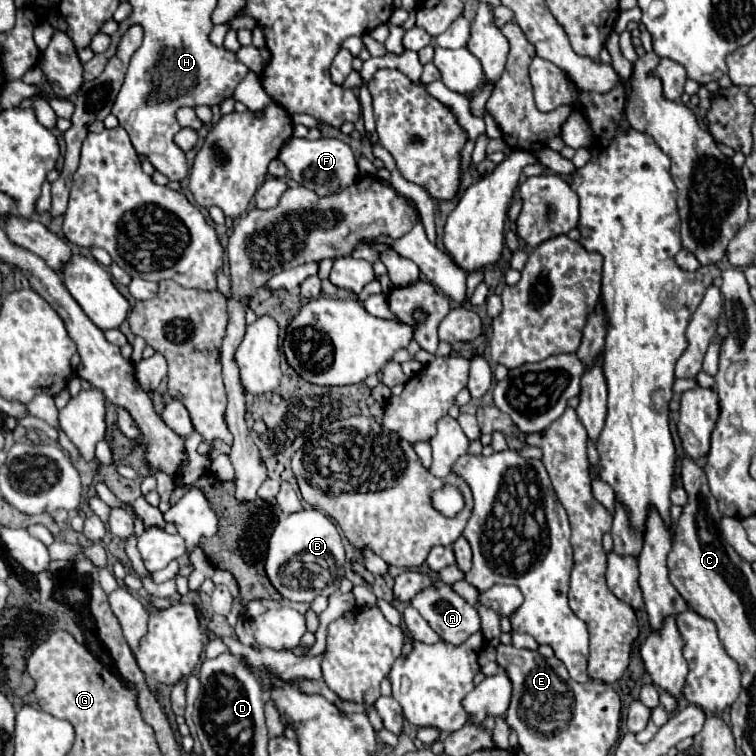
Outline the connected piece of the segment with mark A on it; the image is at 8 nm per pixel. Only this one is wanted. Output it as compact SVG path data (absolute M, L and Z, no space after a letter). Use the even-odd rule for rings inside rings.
M451 585L421 591L411 605L423 615L431 629L451 645L461 645L473 633L481 631L477 611L459 597Z

